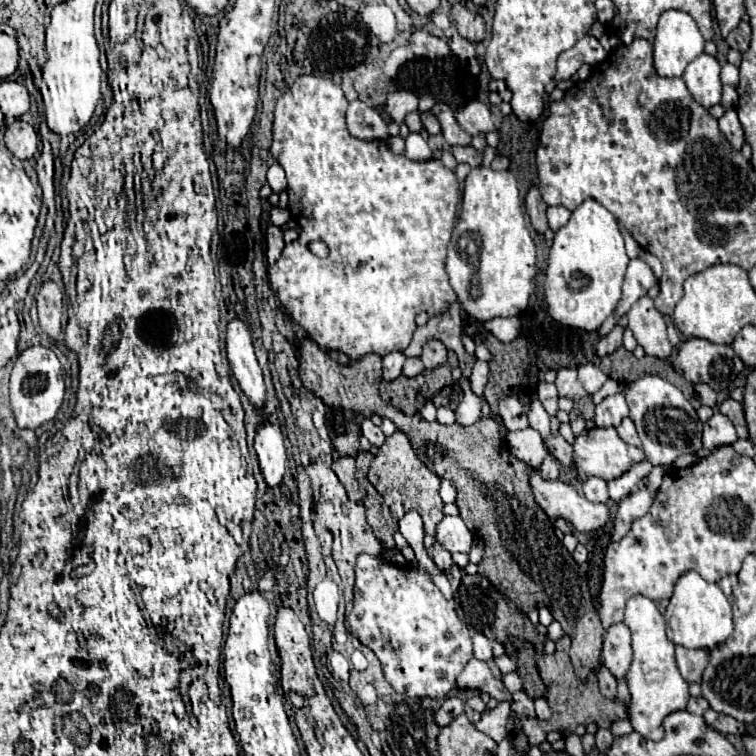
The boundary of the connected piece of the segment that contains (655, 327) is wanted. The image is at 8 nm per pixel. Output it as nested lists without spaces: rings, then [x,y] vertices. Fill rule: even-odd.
[[[649,296],[639,298],[631,310],[627,312],[629,330],[633,332],[639,346],[643,346],[645,354],[657,356],[661,360],[671,356],[673,346],[667,340],[667,328],[661,312],[653,306]]]

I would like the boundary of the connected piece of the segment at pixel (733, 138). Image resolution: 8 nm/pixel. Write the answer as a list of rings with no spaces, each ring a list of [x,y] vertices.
[[[727,110],[719,118],[719,128],[721,128],[723,136],[729,140],[729,144],[739,150],[743,144],[743,128],[741,128],[741,122],[739,122],[735,110]]]

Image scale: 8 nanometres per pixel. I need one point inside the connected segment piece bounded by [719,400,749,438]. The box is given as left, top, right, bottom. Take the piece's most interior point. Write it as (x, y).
(733, 410)

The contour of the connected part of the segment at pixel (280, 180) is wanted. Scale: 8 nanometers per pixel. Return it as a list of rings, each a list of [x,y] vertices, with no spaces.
[[[277,162],[269,168],[269,172],[267,172],[267,182],[269,182],[269,186],[273,188],[273,192],[281,192],[281,190],[287,188],[285,172],[283,172],[283,168],[281,168]]]

